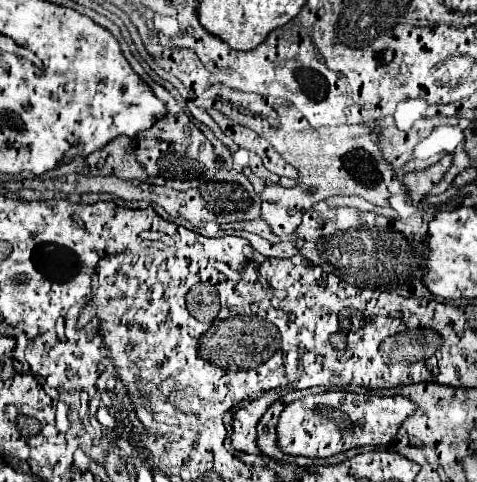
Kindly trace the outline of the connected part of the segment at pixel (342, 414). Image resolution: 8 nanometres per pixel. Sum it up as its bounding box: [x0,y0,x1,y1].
[276,391,414,459]

